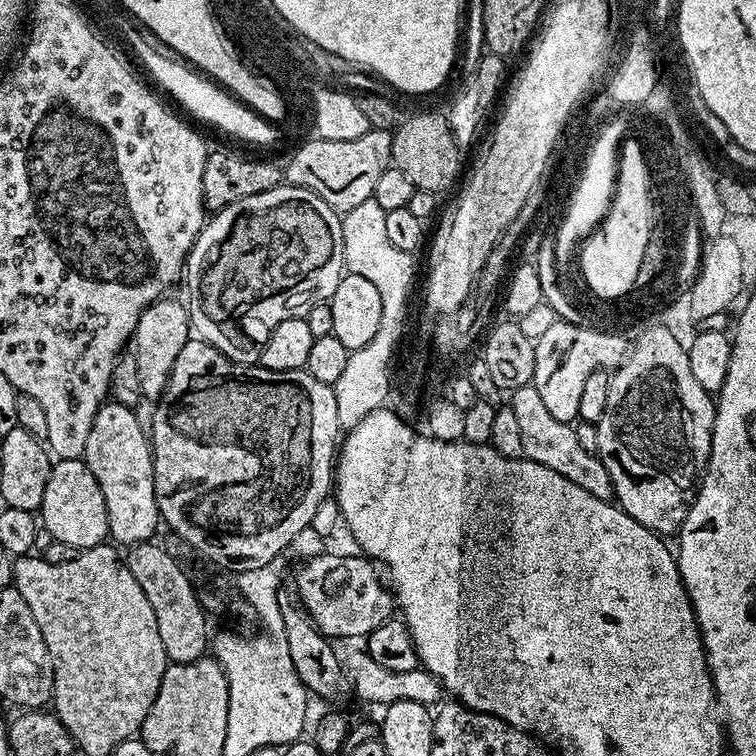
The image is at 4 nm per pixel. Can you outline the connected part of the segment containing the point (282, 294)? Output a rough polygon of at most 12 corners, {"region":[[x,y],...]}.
{"region":[[287,182],[211,213],[191,331],[257,363],[331,301],[341,213]]}

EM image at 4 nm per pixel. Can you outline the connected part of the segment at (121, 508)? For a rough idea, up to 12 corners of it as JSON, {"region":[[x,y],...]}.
{"region":[[106,402],[83,461],[117,545],[161,527],[150,436]]}

